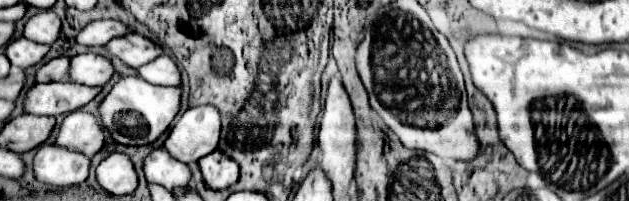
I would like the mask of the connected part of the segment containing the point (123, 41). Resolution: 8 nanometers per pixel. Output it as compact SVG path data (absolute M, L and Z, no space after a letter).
M129 32L127 36L115 36L115 40L109 40L105 44L105 48L111 56L119 58L121 62L125 62L131 68L139 68L163 54L161 46L153 44L151 40L147 40L135 32Z

